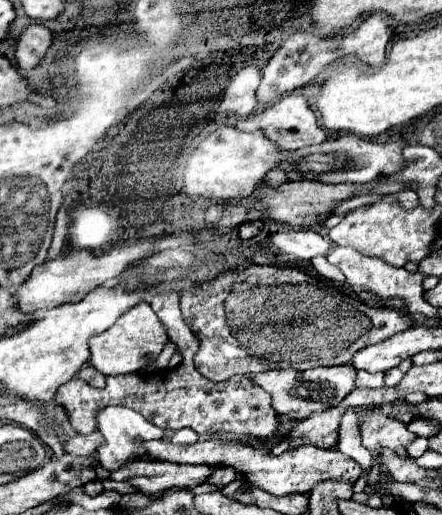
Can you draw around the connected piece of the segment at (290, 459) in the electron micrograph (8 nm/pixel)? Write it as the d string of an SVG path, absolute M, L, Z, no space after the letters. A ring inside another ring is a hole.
M160 439L160 441L146 441L144 447L150 453L150 459L156 461L170 461L170 463L206 463L206 465L224 465L224 467L234 467L238 471L242 471L246 475L246 479L260 487L262 491L268 491L272 495L290 495L290 493L310 493L312 487L316 487L316 483L322 481L344 481L344 483L356 483L362 477L362 467L342 455L336 449L320 449L320 447L312 447L312 445L304 445L304 447L296 447L292 451L286 451L282 455L272 455L266 449L256 449L256 447L248 447L248 445L240 445L240 443L220 443L220 441L198 441L194 445L186 445L186 447L178 447L172 445L168 439Z

